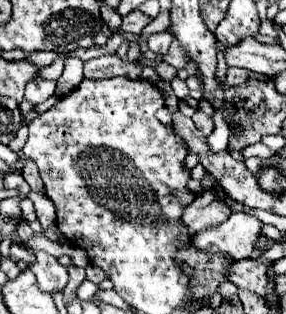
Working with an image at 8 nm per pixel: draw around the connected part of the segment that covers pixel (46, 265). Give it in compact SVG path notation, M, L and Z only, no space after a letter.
M42 251L36 253L36 261L30 263L30 271L36 275L40 289L46 293L52 293L56 289L64 289L68 283L66 267L60 265L56 257L42 253Z

